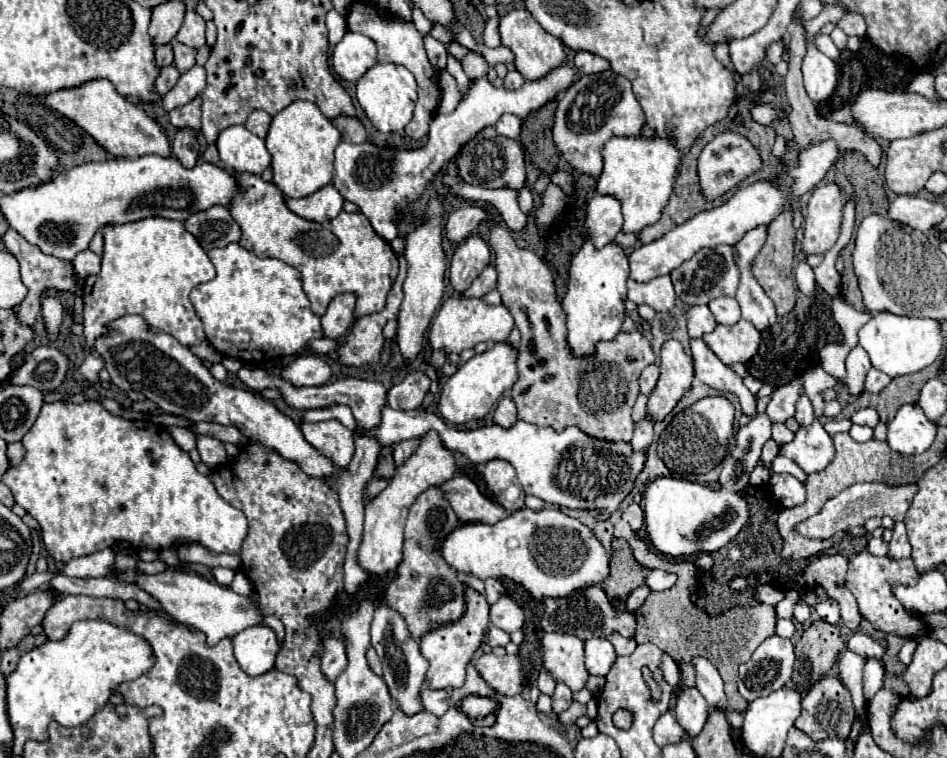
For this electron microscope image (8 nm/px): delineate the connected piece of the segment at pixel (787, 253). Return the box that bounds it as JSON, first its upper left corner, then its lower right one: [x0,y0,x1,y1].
[752,211,798,315]

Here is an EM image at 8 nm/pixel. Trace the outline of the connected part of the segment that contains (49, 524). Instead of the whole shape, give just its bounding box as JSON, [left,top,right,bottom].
[2,401,248,563]

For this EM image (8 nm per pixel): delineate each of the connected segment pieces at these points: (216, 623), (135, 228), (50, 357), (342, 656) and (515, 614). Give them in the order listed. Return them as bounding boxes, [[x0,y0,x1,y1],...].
[[114,551,262,647],[84,217,216,347],[14,345,68,393],[320,637,348,683],[490,597,524,633]]

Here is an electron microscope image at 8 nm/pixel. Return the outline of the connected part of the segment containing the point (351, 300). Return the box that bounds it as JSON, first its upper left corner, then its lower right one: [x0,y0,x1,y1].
[320,293,356,339]

